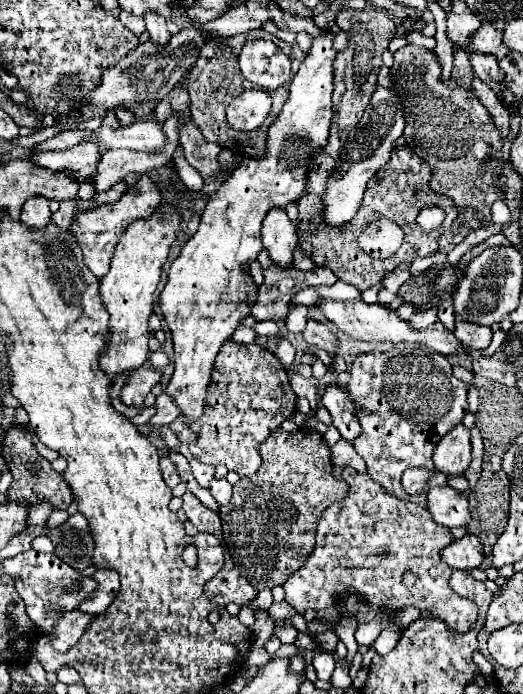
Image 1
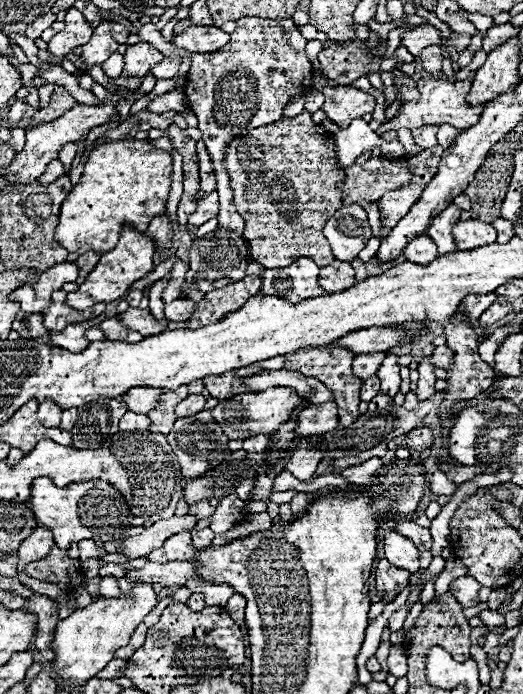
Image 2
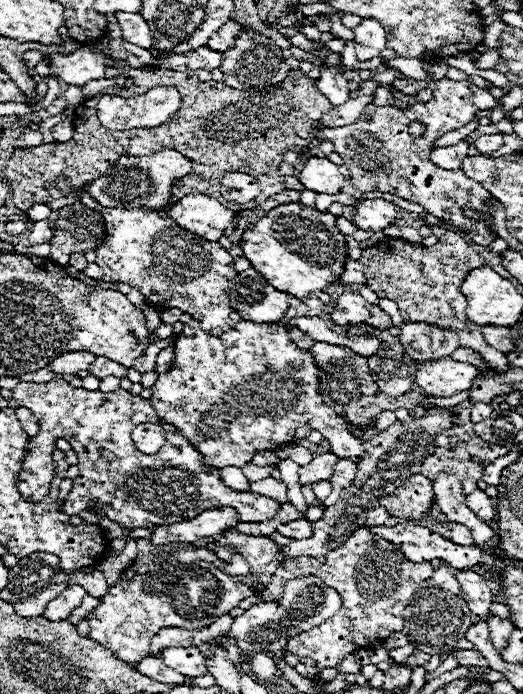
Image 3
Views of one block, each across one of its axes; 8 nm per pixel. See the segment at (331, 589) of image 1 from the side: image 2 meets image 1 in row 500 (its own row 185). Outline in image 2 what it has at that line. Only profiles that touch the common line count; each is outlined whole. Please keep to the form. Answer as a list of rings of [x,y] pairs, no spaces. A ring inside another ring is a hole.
[[[372,156],[366,164],[354,164],[346,168],[346,180],[340,184],[342,204],[360,204],[368,208],[370,202],[378,204],[380,198],[404,186],[410,186],[414,174],[408,160],[388,160],[384,156]]]

